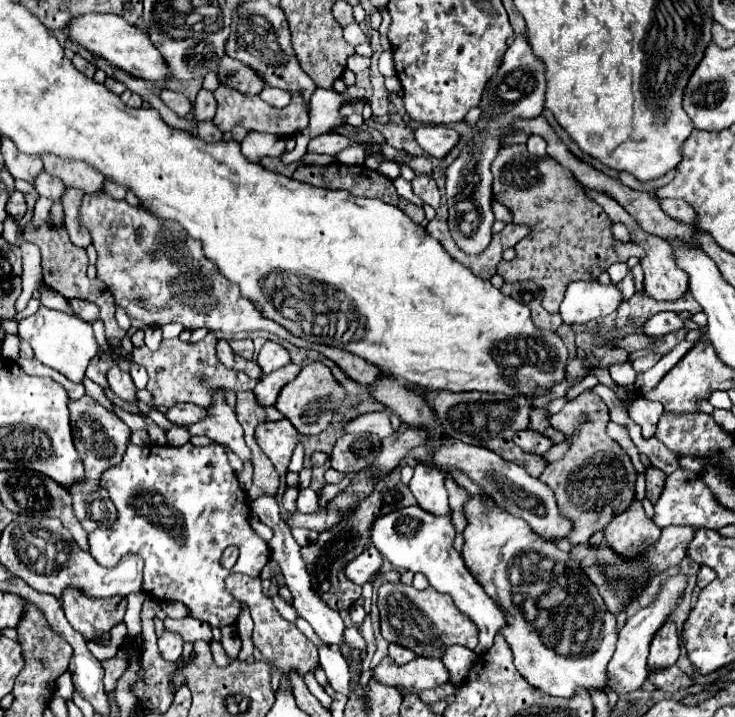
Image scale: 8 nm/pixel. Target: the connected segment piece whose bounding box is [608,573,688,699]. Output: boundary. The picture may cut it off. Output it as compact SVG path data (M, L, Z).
M678 573L674 577L668 577L662 587L660 587L660 593L658 597L644 609L640 609L638 613L634 613L632 617L628 617L626 625L620 629L620 635L618 635L618 645L616 645L616 651L614 651L614 657L608 665L608 677L610 677L610 687L612 691L626 699L630 697L636 689L640 689L640 685L646 681L648 677L648 669L646 669L646 659L648 659L648 645L654 637L654 633L668 621L670 613L674 613L684 597L684 591L686 591L686 585L688 585L688 577L684 573Z

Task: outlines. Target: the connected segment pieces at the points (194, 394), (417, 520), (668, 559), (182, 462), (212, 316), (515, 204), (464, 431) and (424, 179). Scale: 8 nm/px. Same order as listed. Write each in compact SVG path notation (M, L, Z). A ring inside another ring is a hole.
M208 333L202 341L190 345L190 343L182 343L180 339L164 339L162 345L156 351L150 351L146 345L144 347L134 347L132 351L132 359L146 367L148 371L148 385L146 389L152 395L152 403L158 409L168 409L176 403L194 403L198 407L208 407L210 405L210 397L216 389L228 391L234 389L238 391L252 391L256 387L256 379L250 379L246 373L242 371L232 371L226 369L218 357L216 357L216 337L212 333Z
M416 505L412 507L404 507L400 511L390 511L388 515L382 515L380 519L376 519L376 523L372 523L372 545L382 553L384 559L388 559L392 563L394 569L398 571L420 571L428 577L430 585L440 591L440 593L448 593L454 599L454 605L468 615L478 631L480 631L480 643L474 649L476 655L484 655L492 643L494 643L494 635L506 625L504 613L500 611L500 607L496 607L496 603L484 593L482 585L476 583L476 579L470 575L470 571L464 567L464 561L460 557L460 553L452 547L454 543L454 527L450 521L450 515L444 517L436 517Z
M686 525L664 527L660 541L656 545L652 545L642 559L634 559L634 561L620 559L620 555L616 555L608 545L600 547L600 549L590 547L590 545L576 545L570 553L572 553L574 559L578 559L582 563L584 573L598 587L608 611L618 613L622 607L626 607L634 599L634 591L638 587L648 583L652 577L656 577L664 569L668 569L672 565L678 565L686 557L686 549L688 549L688 543L692 541L694 531L698 531L698 527L686 527Z
M130 443L126 447L124 459L102 473L100 487L108 491L112 503L116 505L118 519L112 529L96 529L94 533L90 533L90 555L102 567L114 567L126 553L136 553L146 563L144 593L156 597L158 601L182 601L188 607L190 617L206 621L208 625L212 625L212 629L234 625L238 621L241 604L224 587L226 569L222 569L220 557L226 547L236 545L240 549L240 555L232 571L244 573L248 577L260 577L264 565L270 559L270 547L262 537L254 533L248 523L248 497L238 485L236 471L230 467L224 447L220 447L218 443L206 447L196 447L192 443L186 443L182 447Z
M108 193L84 195L80 207L82 225L90 231L92 243L98 251L98 279L108 285L116 305L122 307L128 317L140 319L146 325L182 323L188 331L206 327L222 333L240 333L266 329L284 341L290 341L302 349L320 351L326 359L334 361L346 377L360 385L378 381L380 369L368 365L364 359L328 345L310 343L288 333L282 325L260 315L256 305L240 295L240 289L220 275L218 267L204 255L202 243L192 239L172 219L160 219L148 213L144 207L132 207L126 201L114 201Z
M506 145L500 149L498 157L492 163L492 173L494 173L494 201L502 203L504 207L508 207L514 215L516 223L524 223L528 227L532 227L530 235L524 237L518 245L516 245L516 259L512 261L502 261L498 265L498 275L504 277L506 283L516 283L516 281L528 281L532 279L534 283L544 287L544 301L542 305L546 307L546 311L556 313L564 293L566 293L566 285L570 281L578 281L578 279L598 279L600 273L604 273L612 263L618 261L626 261L630 257L644 257L644 249L636 243L622 243L616 241L612 235L612 221L608 219L608 215L604 215L604 209L594 203L592 199L588 199L588 195L584 193L582 185L576 181L576 177L564 169L560 163L556 163L556 159L552 157L538 157L528 153L528 149L524 145Z
M438 391L434 397L434 411L436 411L444 431L450 437L460 439L468 445L486 447L486 449L502 455L504 459L524 467L528 471L528 475L532 475L532 477L538 477L544 471L544 467L548 465L540 455L532 457L532 453L520 451L520 447L516 447L512 441L514 433L518 429L524 429L524 425L528 425L528 421L530 421L530 411L532 411L530 399L524 399L524 397L508 399L504 395L486 395L486 393Z
M416 175L416 179L412 181L412 189L414 189L414 193L426 205L432 205L434 209L440 207L440 193L438 193L436 181L432 177L428 177L428 175Z

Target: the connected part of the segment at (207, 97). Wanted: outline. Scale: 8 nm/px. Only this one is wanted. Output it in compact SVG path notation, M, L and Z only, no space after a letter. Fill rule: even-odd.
M202 89L198 95L196 95L196 101L194 101L194 121L210 121L214 115L216 115L216 99L212 95L212 91L206 91Z

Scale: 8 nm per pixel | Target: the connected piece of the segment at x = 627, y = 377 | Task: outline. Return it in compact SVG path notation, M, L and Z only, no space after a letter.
M629 361L613 364L609 367L609 372L613 381L621 386L633 386L637 373Z

